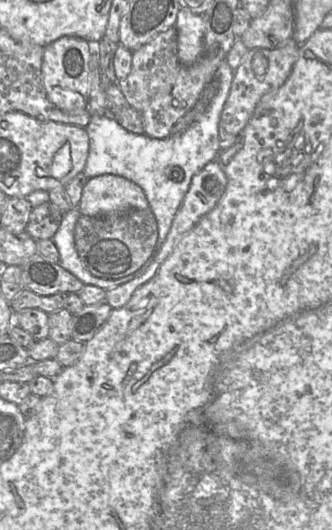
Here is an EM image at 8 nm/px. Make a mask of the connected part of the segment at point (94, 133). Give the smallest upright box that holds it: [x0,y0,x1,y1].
[83,59,234,254]

